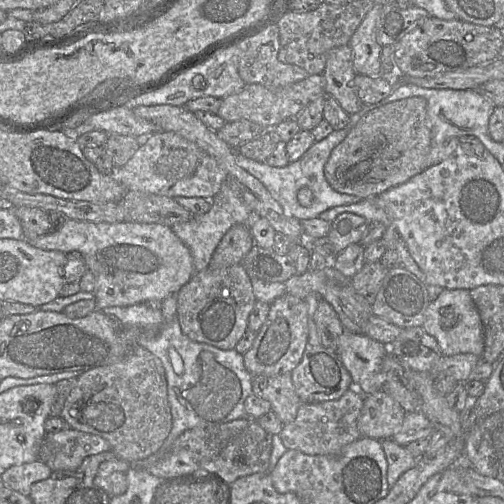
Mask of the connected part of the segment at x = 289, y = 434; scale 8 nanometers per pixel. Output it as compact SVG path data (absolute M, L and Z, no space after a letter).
M349 388L340 398L324 402L300 403L295 419L284 424L279 437L287 450L298 450L308 455L334 456L349 443L361 438L357 427L364 395L356 388Z

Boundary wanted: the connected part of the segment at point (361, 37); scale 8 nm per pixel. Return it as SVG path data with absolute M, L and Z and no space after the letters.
M373 6L350 39L349 46L353 52L353 67L356 74L381 77L382 46L377 41L377 22L382 6Z

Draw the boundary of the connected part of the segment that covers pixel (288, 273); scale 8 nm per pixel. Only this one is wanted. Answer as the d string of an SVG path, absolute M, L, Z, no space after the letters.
M251 247L240 263L250 279L263 282L284 283L297 275L296 269L287 255L279 255L273 249Z

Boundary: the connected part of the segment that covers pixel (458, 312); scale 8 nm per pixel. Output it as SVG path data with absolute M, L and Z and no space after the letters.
M444 289L434 301L428 304L422 328L436 339L443 356L470 353L482 358L484 351L483 325L470 290Z

